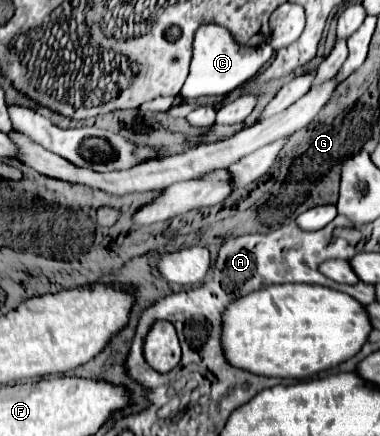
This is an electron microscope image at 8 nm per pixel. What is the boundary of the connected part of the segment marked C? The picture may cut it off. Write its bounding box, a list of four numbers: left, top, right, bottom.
[181,25,272,99]

